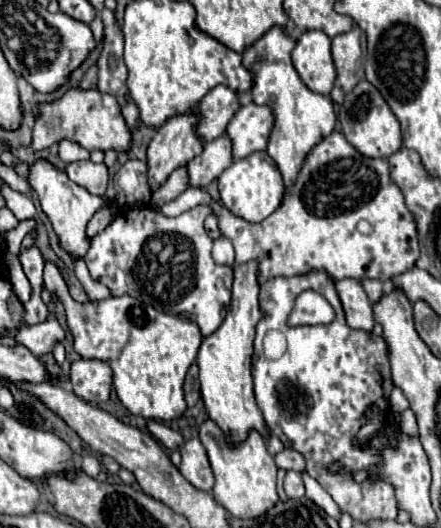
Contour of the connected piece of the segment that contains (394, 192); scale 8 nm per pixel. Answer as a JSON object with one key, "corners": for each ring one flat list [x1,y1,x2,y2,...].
{"corners":[[333,131,333,135,325,137,319,145,311,149,307,155,303,169,297,177,297,183,287,191,283,205,269,215,263,223,247,223,241,217,231,215,221,203,215,203,211,195,203,189,189,187,179,195,179,199,173,199,171,203,157,205,155,209,161,215,175,217,185,213,191,207,197,207,201,203,211,203,215,215,219,217,221,233,231,239,235,247,235,261,247,263,251,259,259,259,259,281,263,283,269,277,283,275,301,275,315,269,325,269,335,281,351,277,351,279,381,279,389,281,393,275,399,275,407,269,411,269,419,259,419,237,417,237,417,223,415,215,407,211,407,203,403,199,403,193,395,185,395,181,389,179,389,161,387,159,365,159,361,157,351,143,347,143,343,133]]}

